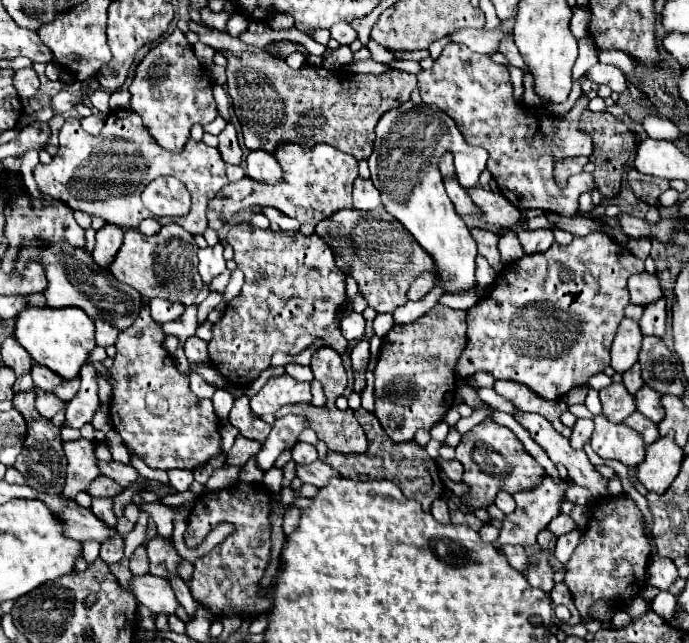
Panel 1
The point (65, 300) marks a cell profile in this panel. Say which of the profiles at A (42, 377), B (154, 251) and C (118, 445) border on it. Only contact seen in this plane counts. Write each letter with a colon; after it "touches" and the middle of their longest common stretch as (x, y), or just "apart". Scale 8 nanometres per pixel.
A: apart
B: touches (124, 283)
C: apart

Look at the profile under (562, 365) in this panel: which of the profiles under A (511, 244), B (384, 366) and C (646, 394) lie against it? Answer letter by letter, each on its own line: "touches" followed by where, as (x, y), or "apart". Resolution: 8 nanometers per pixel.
A: touches (514, 260)
B: touches (465, 345)
C: apart

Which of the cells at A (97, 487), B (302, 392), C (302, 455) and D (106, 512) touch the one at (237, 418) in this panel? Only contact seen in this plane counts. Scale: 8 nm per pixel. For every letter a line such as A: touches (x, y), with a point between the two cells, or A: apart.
A: apart
B: touches (250, 405)
C: apart
D: apart

